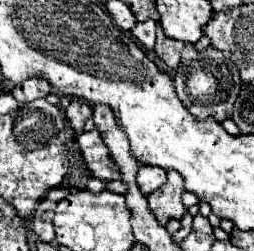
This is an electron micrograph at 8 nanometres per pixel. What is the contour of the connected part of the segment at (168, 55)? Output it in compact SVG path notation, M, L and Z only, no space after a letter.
M158 27L158 37L156 37L154 51L156 51L156 55L158 55L170 69L178 69L178 65L182 65L182 59L180 59L182 49L184 49L184 43L182 43L182 41L168 39L168 37L162 33L162 29Z

